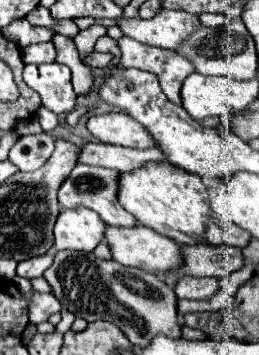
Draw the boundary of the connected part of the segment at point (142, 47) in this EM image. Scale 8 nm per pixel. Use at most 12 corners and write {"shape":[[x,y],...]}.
{"shape":[[118,40],[120,68],[158,76],[166,98],[182,106],[180,86],[196,68],[178,52]]}

